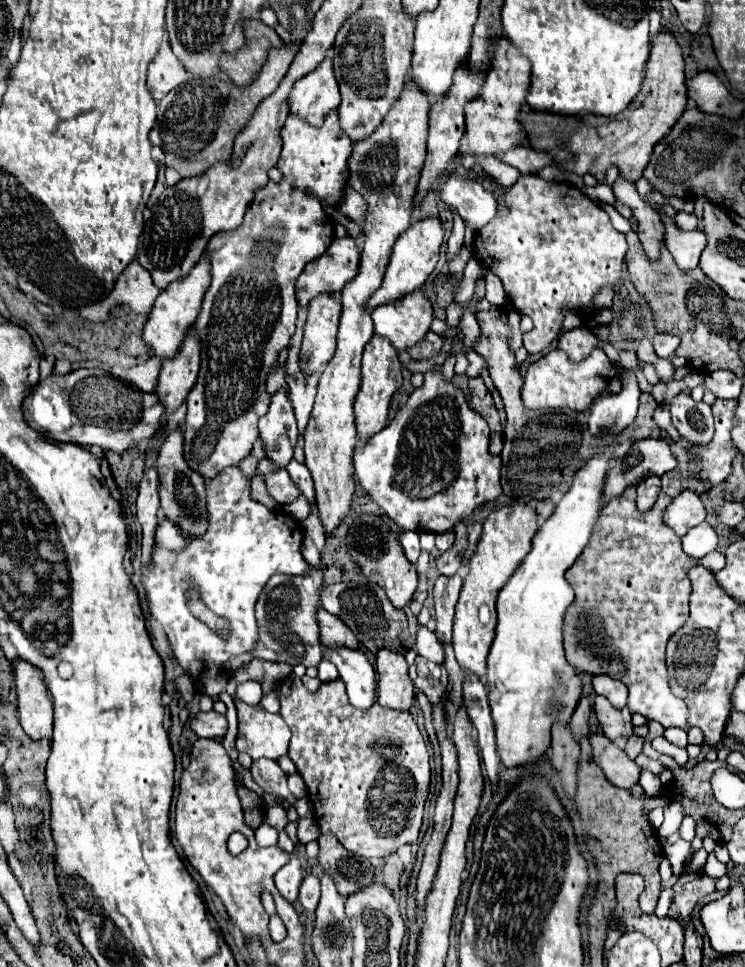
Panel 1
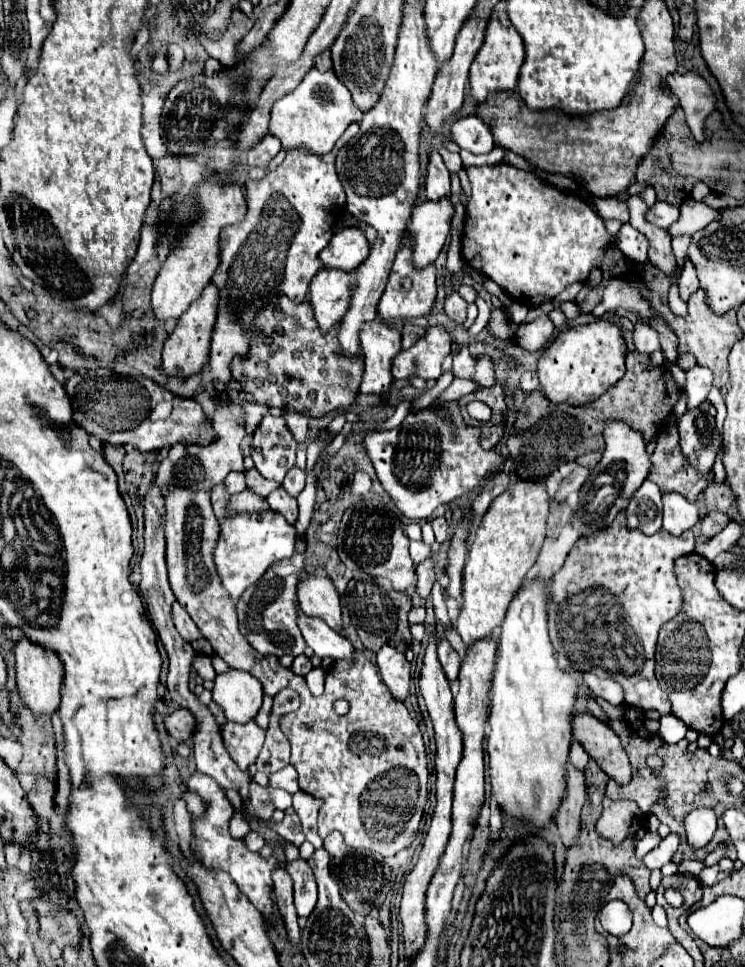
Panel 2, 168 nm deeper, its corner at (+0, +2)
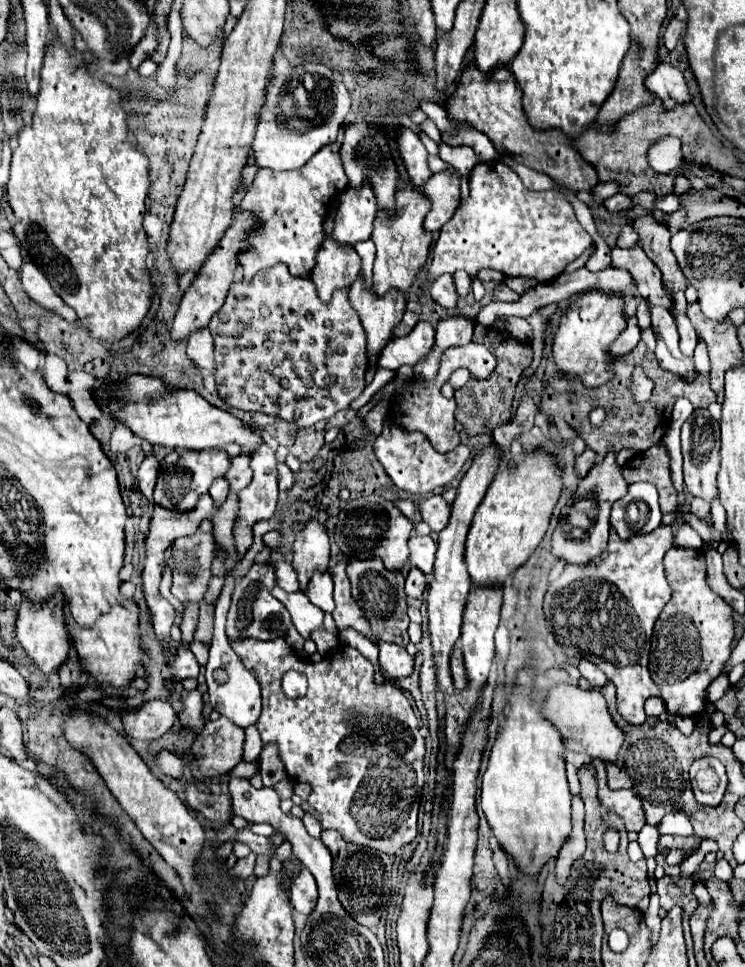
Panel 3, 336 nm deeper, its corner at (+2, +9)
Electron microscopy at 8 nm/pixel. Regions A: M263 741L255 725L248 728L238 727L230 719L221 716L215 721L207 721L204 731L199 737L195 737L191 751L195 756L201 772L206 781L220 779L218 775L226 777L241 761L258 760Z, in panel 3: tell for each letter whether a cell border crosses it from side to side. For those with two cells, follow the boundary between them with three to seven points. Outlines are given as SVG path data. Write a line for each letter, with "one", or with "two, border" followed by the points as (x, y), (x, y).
A: two, border (245, 728), (243, 744), (243, 759)

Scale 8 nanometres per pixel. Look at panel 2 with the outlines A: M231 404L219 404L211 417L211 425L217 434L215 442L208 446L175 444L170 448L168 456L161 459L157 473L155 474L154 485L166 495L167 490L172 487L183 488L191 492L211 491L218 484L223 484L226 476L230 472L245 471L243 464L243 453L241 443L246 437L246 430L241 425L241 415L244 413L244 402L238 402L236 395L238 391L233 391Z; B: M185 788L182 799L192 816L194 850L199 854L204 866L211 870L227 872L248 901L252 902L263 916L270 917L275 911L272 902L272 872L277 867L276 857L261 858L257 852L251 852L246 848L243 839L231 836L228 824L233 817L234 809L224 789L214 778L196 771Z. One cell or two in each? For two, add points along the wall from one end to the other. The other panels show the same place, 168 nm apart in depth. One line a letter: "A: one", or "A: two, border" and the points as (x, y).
A: one
B: two, border (186, 790), (193, 790), (201, 798), (204, 805), (204, 811), (199, 816), (192, 816)

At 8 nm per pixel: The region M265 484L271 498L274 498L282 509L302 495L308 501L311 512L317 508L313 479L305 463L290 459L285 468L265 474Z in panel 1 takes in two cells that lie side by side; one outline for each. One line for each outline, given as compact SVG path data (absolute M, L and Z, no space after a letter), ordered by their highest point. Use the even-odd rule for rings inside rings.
M294 458L290 459L289 464L285 466L285 470L288 471L290 479L300 488L302 494L308 501L311 512L314 512L314 508L317 508L315 499L315 487L310 470L304 464L297 462Z
M281 468L274 473L265 474L265 484L271 498L274 498L274 501L282 509L303 495L300 488L290 479L290 475L288 475L285 468Z

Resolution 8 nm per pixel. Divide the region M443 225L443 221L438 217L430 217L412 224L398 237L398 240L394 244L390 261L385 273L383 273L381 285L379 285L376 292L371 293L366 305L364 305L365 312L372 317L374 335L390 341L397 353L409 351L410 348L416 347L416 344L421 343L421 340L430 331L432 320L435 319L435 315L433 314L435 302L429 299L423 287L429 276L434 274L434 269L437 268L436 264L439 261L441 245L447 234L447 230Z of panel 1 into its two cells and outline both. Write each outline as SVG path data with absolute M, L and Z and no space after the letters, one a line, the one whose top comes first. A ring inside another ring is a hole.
M430 217L412 224L398 237L390 261L383 273L381 285L376 292L371 293L364 305L367 315L372 315L375 309L381 307L382 304L397 303L405 294L423 289L426 280L431 274L434 274L434 269L437 268L441 245L447 234L443 225L443 221L438 217Z
M424 288L405 294L397 303L382 304L371 315L374 335L390 341L397 353L409 351L410 348L421 343L430 331L432 320L435 319L434 306L435 302L429 299Z

